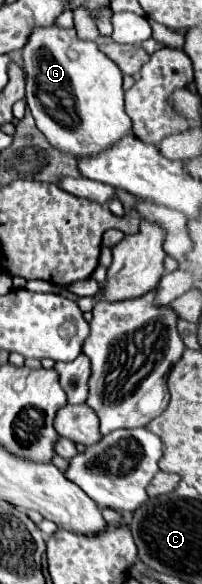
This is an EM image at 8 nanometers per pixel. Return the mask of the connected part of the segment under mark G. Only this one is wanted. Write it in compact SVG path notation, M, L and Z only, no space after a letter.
M36 26L22 48L22 60L28 108L54 148L72 156L92 156L132 130L132 120L124 110L122 72L98 50L96 42L78 38L74 28Z

